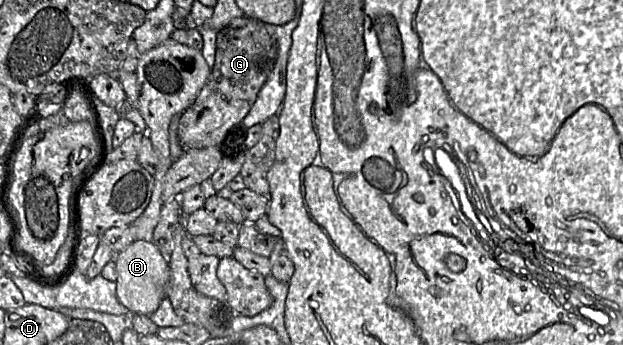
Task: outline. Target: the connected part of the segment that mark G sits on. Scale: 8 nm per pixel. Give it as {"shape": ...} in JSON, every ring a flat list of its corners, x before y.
{"shape":[[250,19,248,24,244,27,241,28,235,28,235,27,230,27,227,26,226,28,223,28,220,32,217,34,216,38,216,57,215,57,215,63,214,66,211,68,211,74,209,77,208,82,206,85,203,87,201,93,199,94,198,98,194,102,194,104,188,108,186,111,184,111,179,119,179,124,178,124,178,130,177,130,177,135,179,142,181,146,183,147,183,150,188,150,188,149,201,149,201,148,207,148,207,147,213,147,213,146,218,146,220,142,227,142,230,137,232,137,240,128,234,126,241,124,243,119,246,117,252,106,254,105,258,93,269,78,272,69,274,67,274,64,276,62,277,58,277,43,274,35,271,33,271,24,266,24,262,21,256,20,256,19]]}

